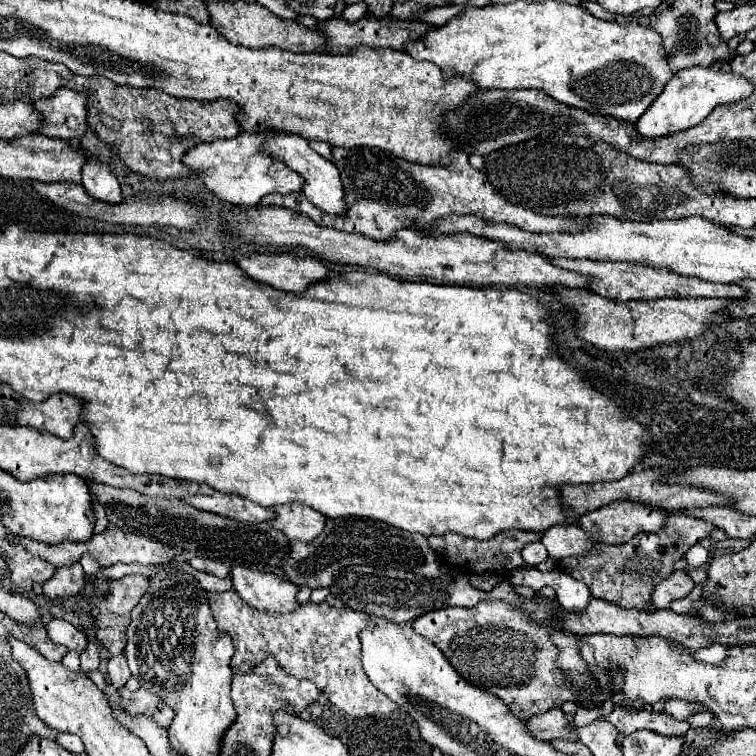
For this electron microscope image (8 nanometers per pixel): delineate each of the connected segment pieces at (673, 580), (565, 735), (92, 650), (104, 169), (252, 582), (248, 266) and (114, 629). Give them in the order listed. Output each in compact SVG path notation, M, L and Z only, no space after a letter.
M673 571L667 579L663 579L651 595L651 601L657 609L669 609L669 603L675 599L683 599L693 591L695 583L689 579L685 571Z
M551 709L547 713L535 715L527 719L527 731L539 739L539 741L553 741L553 739L577 739L577 735L571 735L569 721L565 719L565 713L561 709Z
M89 639L87 647L81 653L81 671L95 671L99 667L99 651L101 651L101 643L97 639Z
M91 155L83 165L83 187L85 191L101 201L121 203L121 185L111 165L101 161L99 155Z
M233 567L231 579L241 599L257 609L269 613L287 613L299 605L295 599L297 585L279 575L261 573L247 567Z
M287 251L235 255L235 263L251 279L293 293L301 293L313 281L327 277L327 269L317 257L299 257Z
M125 575L121 579L111 581L107 597L91 607L91 615L95 619L95 637L103 643L105 649L111 651L111 655L123 651L125 627L129 623L131 607L135 607L135 603L145 591L145 575Z

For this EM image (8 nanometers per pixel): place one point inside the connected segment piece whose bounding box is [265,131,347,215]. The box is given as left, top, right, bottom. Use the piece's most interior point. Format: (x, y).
(323, 188)

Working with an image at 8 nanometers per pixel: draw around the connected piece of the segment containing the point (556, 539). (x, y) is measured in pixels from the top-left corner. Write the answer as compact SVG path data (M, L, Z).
M577 525L551 527L543 533L541 543L549 551L549 557L555 561L565 557L575 557L575 555L587 555L597 545L593 535L583 531Z

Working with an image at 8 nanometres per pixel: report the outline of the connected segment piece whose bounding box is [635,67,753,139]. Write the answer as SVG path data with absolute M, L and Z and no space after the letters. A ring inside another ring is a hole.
M715 67L683 69L671 79L663 95L659 95L659 99L655 99L655 103L651 103L651 107L637 119L635 131L645 139L659 139L671 133L685 131L689 127L695 127L699 121L703 121L717 105L745 99L747 95L751 95L751 91L753 91L753 85L747 79L731 73L723 73Z

